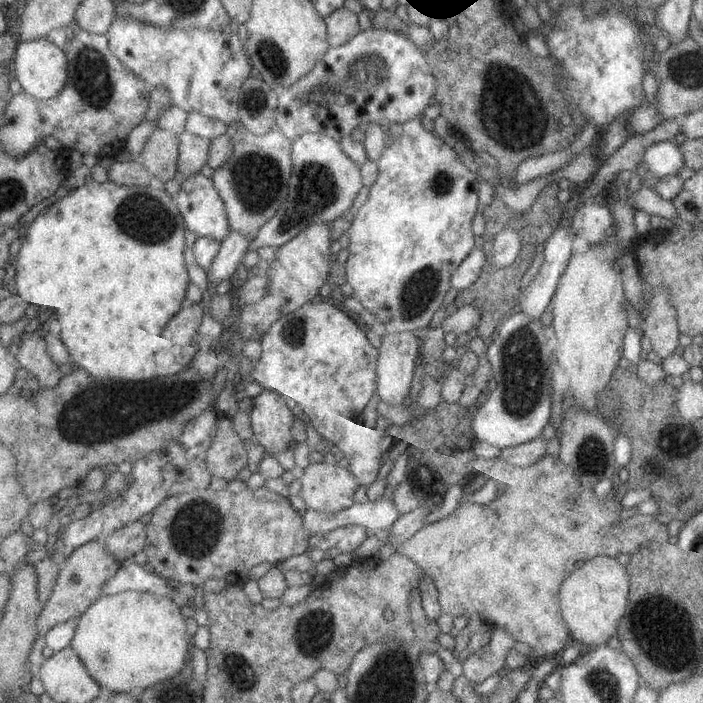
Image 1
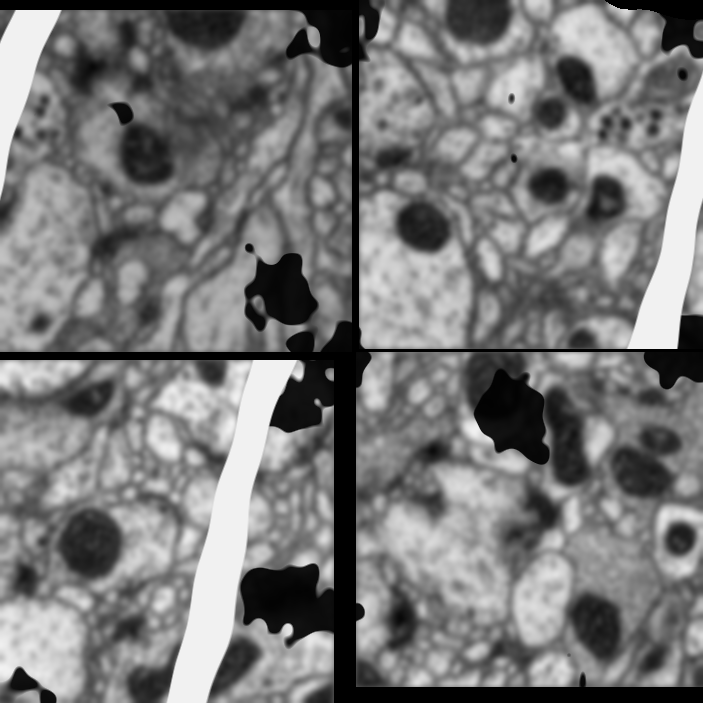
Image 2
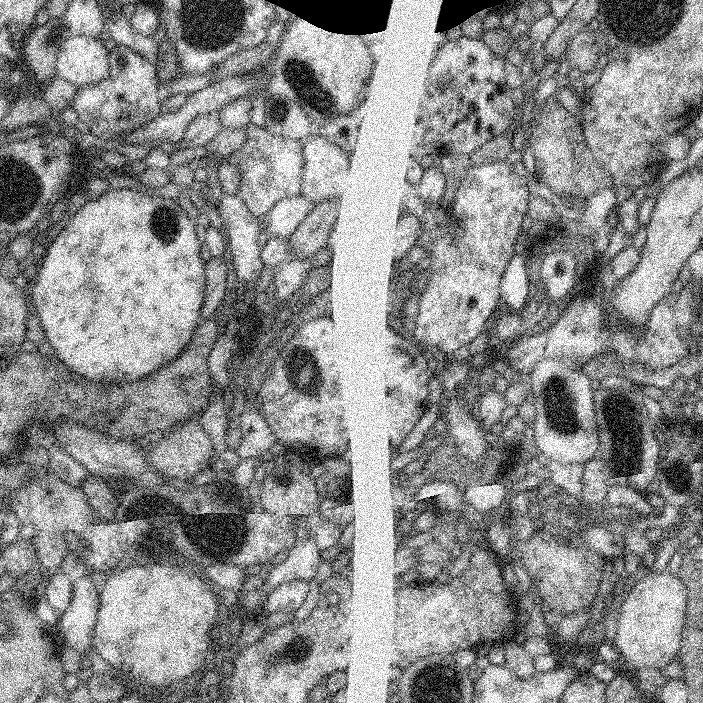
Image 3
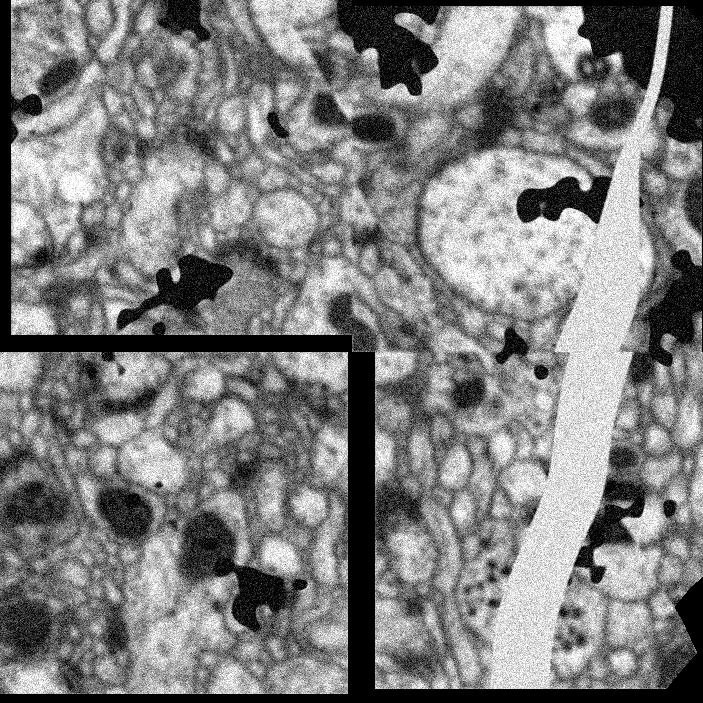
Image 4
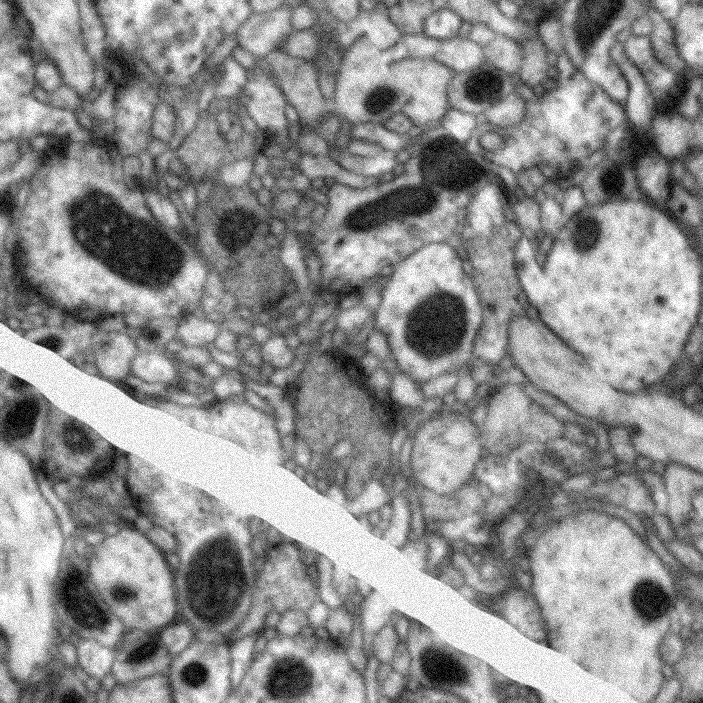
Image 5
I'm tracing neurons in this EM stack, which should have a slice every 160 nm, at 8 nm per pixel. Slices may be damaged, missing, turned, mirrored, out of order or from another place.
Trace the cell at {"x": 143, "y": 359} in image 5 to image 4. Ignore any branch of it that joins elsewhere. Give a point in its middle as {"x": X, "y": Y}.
{"x": 149, "y": 459}

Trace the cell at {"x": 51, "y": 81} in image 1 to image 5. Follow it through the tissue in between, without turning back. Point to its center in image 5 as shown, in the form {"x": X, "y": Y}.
{"x": 698, "y": 30}

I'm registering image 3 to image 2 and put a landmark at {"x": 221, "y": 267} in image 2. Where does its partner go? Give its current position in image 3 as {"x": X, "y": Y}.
{"x": 630, "y": 263}

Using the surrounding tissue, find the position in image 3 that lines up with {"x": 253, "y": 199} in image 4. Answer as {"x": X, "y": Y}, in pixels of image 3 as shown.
{"x": 344, "y": 535}

